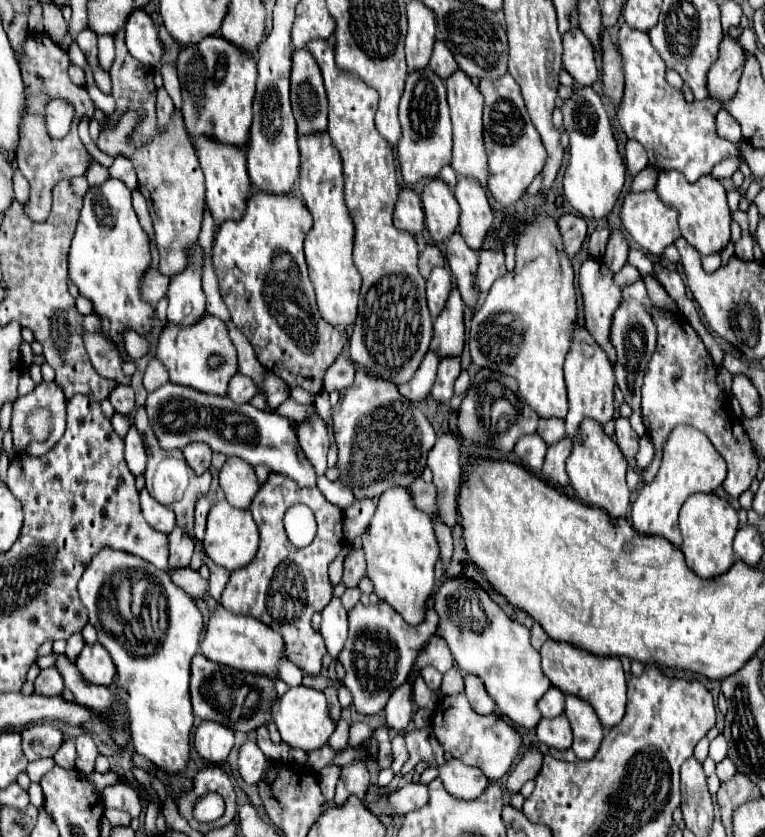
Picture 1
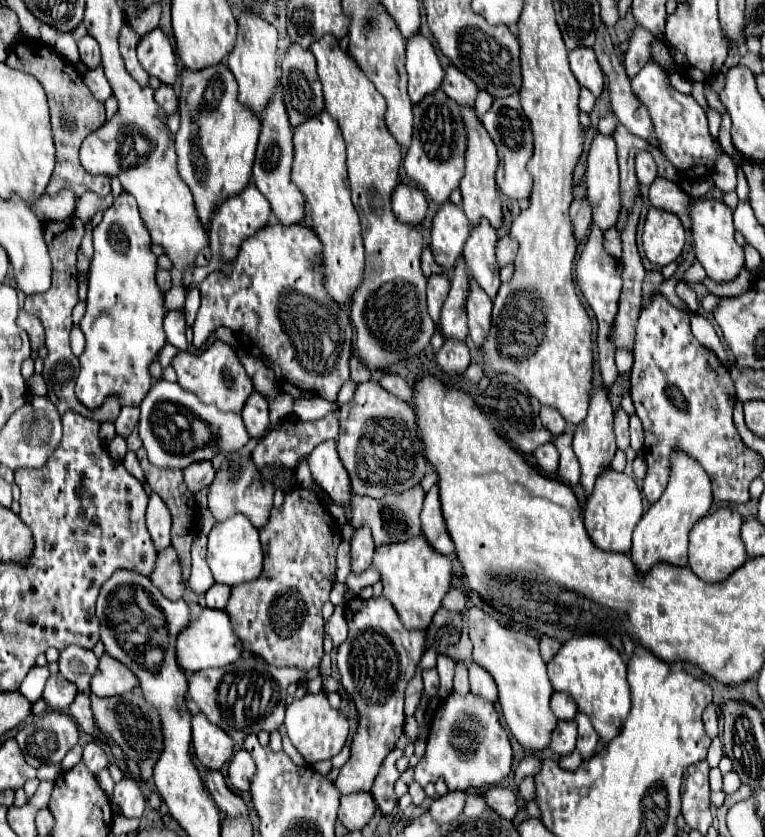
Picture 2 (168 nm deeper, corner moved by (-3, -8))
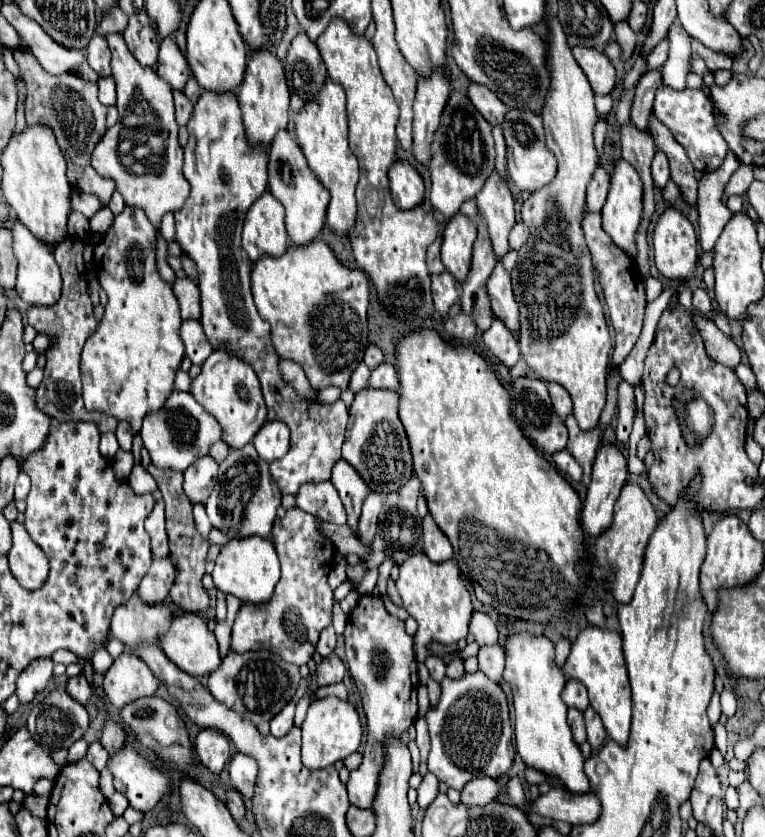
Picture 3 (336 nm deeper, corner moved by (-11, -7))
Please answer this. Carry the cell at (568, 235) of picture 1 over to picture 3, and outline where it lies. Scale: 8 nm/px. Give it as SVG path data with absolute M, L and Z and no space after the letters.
M596 169L592 183L588 187L588 197L586 197L586 207L590 213L598 213L602 209L606 201L608 185L610 185L610 175L604 169Z

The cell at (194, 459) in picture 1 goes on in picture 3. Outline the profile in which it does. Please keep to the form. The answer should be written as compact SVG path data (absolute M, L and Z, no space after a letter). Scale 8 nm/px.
M202 457L200 463L192 465L184 473L184 493L192 503L206 503L214 479L216 479L218 463L212 457Z

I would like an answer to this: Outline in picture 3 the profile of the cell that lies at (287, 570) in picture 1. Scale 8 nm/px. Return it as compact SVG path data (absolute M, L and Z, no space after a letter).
M290 507L284 519L276 519L272 527L272 541L282 563L282 577L264 605L242 603L232 625L232 649L236 653L268 649L294 665L306 665L320 637L320 631L332 625L334 593L328 585L328 573L334 565L336 547L320 531L322 519Z

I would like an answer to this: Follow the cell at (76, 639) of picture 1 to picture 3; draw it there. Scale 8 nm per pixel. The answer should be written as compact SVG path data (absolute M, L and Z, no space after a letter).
M100 647L100 649L94 653L94 657L92 657L92 667L94 667L98 673L104 673L104 671L110 667L110 663L112 663L112 657L108 655L106 647Z

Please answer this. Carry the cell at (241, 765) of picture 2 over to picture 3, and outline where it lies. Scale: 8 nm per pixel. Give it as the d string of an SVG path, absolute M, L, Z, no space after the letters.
M236 753L228 765L230 771L230 783L234 789L240 791L240 795L252 799L254 795L254 781L258 775L258 765L256 759L244 755L244 753Z

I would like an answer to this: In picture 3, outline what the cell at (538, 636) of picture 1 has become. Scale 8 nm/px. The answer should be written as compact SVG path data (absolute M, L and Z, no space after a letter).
M562 637L562 639L556 643L556 665L558 665L558 667L564 665L568 653L570 653L570 641L568 641L566 637Z

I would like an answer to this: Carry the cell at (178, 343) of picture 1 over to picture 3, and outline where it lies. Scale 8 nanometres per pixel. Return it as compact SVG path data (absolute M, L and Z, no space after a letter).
M216 349L204 361L200 375L190 385L190 393L222 425L222 429L226 431L224 441L232 449L244 447L246 443L250 443L252 437L256 435L256 431L266 421L266 405L264 405L258 375L254 373L254 369L246 361L238 359L236 355L230 355L228 351Z

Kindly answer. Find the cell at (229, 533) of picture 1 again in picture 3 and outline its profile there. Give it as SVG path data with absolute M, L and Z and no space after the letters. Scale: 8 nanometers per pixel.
M244 537L230 539L220 547L220 555L216 559L216 567L212 571L214 583L222 593L236 595L242 603L264 603L272 595L278 579L280 579L280 563L276 549L270 539L264 537Z

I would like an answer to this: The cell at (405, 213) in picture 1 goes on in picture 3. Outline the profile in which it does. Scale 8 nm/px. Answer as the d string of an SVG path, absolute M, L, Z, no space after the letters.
M396 161L388 171L390 191L400 209L414 209L424 201L424 179L406 161Z

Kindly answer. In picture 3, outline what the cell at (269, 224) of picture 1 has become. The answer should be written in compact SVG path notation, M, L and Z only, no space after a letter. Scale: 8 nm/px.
M314 239L304 247L290 247L284 255L260 257L250 273L252 295L260 317L270 323L270 339L280 359L296 361L310 385L316 391L326 387L338 387L342 391L348 389L348 381L352 371L364 357L368 347L368 323L366 323L366 307L370 285L360 269L346 269L332 253L332 249L322 241Z

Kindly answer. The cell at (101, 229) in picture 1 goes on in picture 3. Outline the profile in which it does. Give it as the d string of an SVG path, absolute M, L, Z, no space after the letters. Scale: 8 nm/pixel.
M124 207L120 215L114 217L114 223L104 233L102 243L94 251L94 261L98 269L98 281L108 295L104 307L104 317L100 319L96 331L88 337L80 371L82 371L82 397L88 411L100 411L104 415L116 417L118 421L128 421L134 433L140 431L140 421L152 409L164 405L168 393L174 389L174 373L184 357L184 343L180 341L180 307L172 293L172 285L162 281L156 273L156 229L140 213L140 209Z

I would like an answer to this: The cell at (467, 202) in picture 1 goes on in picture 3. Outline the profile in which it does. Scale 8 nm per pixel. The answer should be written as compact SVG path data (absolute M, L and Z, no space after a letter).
M496 257L494 271L486 283L488 297L492 303L492 311L496 317L504 321L504 325L516 335L518 333L518 303L512 293L510 273L502 267L502 259Z

